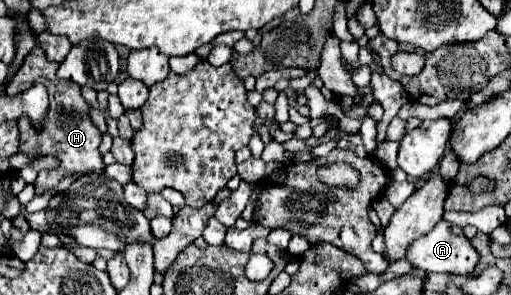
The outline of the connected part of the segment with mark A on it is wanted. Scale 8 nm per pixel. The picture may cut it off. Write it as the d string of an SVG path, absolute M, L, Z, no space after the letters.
M441 220L429 234L425 234L423 238L417 238L409 246L405 260L411 262L413 268L419 268L419 270L425 270L425 272L445 272L445 274L467 276L477 266L479 254L475 252L471 242L463 236L463 230L459 226L453 226L445 220Z

